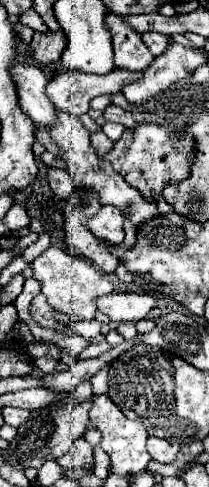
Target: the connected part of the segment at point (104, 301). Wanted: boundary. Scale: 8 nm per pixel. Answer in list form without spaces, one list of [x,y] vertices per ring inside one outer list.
[[[114,291],[100,297],[98,309],[108,315],[112,321],[140,321],[146,319],[148,311],[158,307],[158,301],[152,293],[134,293],[134,291]]]

